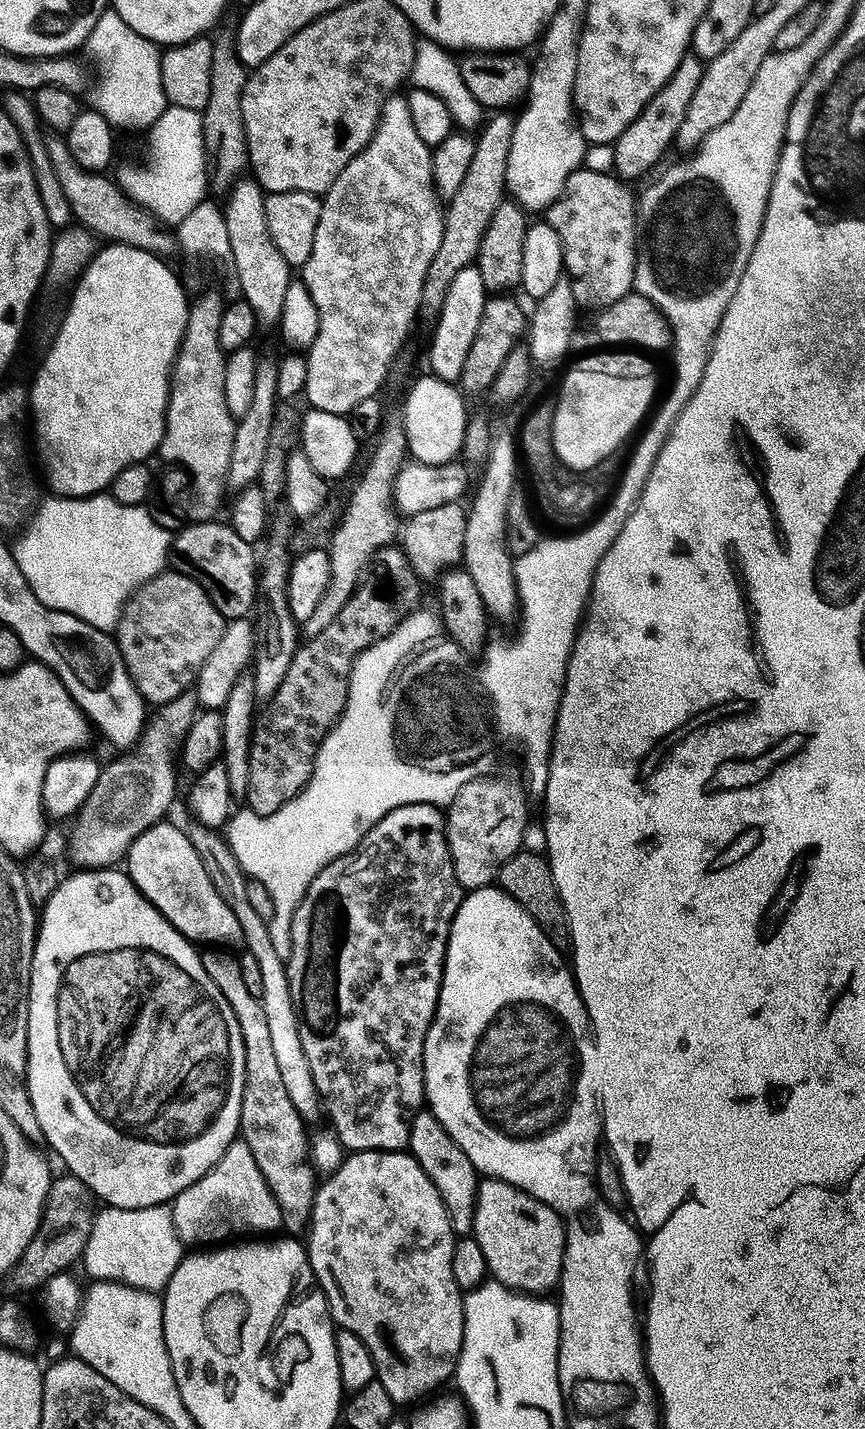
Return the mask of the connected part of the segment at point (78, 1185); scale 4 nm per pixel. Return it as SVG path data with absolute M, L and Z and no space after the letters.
M71 1174L57 1175L48 1188L48 1202L40 1217L36 1236L29 1241L21 1258L10 1272L10 1279L16 1288L44 1286L52 1276L71 1269L71 1264L81 1259L84 1247L90 1238L94 1219L94 1197L90 1189L79 1178Z

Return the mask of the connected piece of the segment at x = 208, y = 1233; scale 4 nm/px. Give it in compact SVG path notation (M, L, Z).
M237 1138L222 1154L222 1158L198 1182L194 1182L186 1190L182 1190L170 1204L174 1230L180 1235L180 1242L185 1246L216 1246L233 1238L252 1238L257 1234L272 1234L277 1227L283 1225L278 1202L266 1182L262 1178L262 1170L258 1170L258 1162L254 1162L254 1154L250 1154L250 1146Z

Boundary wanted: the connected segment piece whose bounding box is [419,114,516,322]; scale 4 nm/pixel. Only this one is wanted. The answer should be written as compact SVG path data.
M492 114L479 129L480 136L475 137L476 149L474 158L470 158L470 166L466 170L458 190L447 201L444 212L444 229L442 242L438 246L438 254L434 254L434 262L430 262L430 270L426 270L426 278L420 286L419 315L435 321L442 310L442 302L446 298L446 290L450 290L450 282L464 268L469 267L479 254L479 246L486 234L486 228L500 203L506 200L506 162L510 156L510 142L514 134L515 119L508 114Z

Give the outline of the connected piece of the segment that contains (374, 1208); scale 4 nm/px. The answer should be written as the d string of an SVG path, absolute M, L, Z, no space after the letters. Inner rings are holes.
M407 1151L398 1152L354 1152L341 1159L340 1167L331 1173L328 1181L321 1183L316 1190L316 1197L312 1203L312 1218L306 1229L306 1251L308 1261L312 1267L312 1274L316 1282L324 1291L328 1299L328 1310L332 1313L333 1321L339 1327L350 1330L366 1342L366 1350L370 1350L370 1358L374 1358L376 1379L386 1386L386 1394L396 1405L412 1404L415 1400L423 1401L431 1397L435 1388L440 1388L444 1383L451 1381L456 1375L456 1363L460 1357L460 1347L464 1337L464 1296L454 1282L454 1246L457 1237L450 1226L450 1218L434 1182L426 1178L426 1170Z

